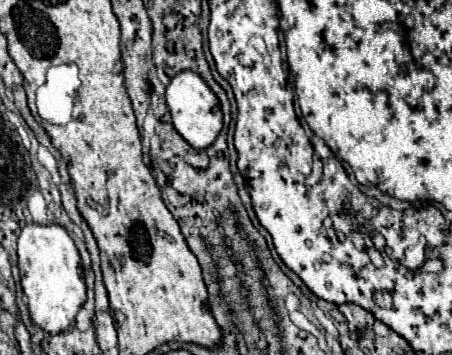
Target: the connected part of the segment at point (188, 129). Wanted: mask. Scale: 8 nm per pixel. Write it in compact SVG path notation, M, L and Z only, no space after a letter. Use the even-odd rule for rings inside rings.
M194 71L178 73L166 87L166 103L168 103L170 115L172 115L174 129L182 135L182 139L188 145L192 145L194 149L206 149L214 143L214 139L218 137L218 133L222 129L220 103L200 75L196 75Z

